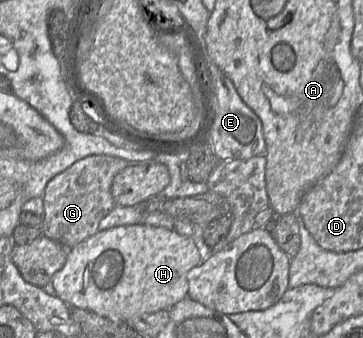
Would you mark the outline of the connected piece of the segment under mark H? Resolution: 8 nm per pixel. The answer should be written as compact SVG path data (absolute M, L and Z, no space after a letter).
M145 224L98 231L68 250L64 267L50 281L56 295L70 307L83 308L121 322L142 314L169 310L186 298L187 273L202 262L192 238Z

